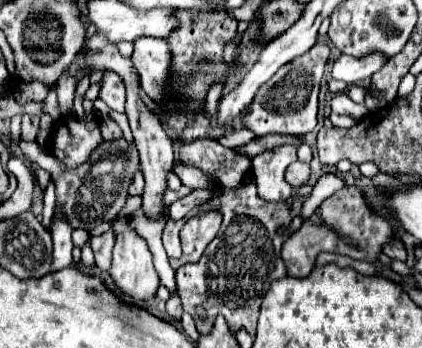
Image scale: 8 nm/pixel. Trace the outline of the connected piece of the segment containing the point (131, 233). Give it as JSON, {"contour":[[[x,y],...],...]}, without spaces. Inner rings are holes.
{"contour":[[[118,216],[112,222],[112,230],[116,234],[116,244],[114,244],[114,258],[112,258],[112,266],[110,266],[110,274],[114,278],[114,284],[120,292],[128,294],[132,298],[132,304],[140,304],[142,300],[148,300],[156,294],[158,288],[158,274],[154,270],[152,264],[152,254],[146,246],[146,240],[142,236],[138,236],[138,232],[130,226],[130,216]]]}

